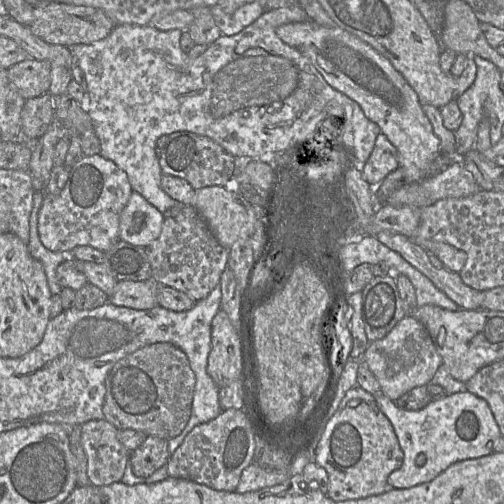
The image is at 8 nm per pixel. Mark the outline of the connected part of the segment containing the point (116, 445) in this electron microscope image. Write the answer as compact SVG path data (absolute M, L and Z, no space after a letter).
M106 419L81 425L81 441L87 457L87 476L94 487L120 482L131 452L118 439L119 430Z

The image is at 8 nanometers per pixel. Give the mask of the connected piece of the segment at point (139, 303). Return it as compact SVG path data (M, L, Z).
M153 280L117 282L108 302L136 310L149 310L158 306L156 282Z

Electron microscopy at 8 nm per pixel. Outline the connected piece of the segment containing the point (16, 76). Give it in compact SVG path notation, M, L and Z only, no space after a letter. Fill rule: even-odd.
M28 56L8 68L7 72L18 93L28 100L49 92L51 69L50 61L36 60Z

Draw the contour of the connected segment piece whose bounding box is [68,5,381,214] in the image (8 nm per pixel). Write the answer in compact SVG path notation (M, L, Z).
M299 5L264 11L254 22L245 27L239 33L232 36L225 36L222 34L217 40L208 45L204 53L195 59L189 58L187 53L183 52L180 47L182 30L174 29L169 31L160 31L151 25L117 25L113 28L111 33L103 39L89 44L75 44L68 47L72 55L77 58L79 66L85 76L87 93L90 99L88 114L92 120L95 134L100 140L100 155L113 161L117 166L119 166L127 174L133 191L141 194L162 214L167 209L171 208L171 204L181 203L171 198L161 187L161 178L163 173L159 164L156 140L163 135L169 135L178 131L188 131L200 136L208 137L221 145L235 158L270 159L271 161L272 159L281 159L285 157L288 152L298 152L298 150L305 145L306 140L310 135L315 135L317 132L320 132L323 129L323 124L331 123L332 127L330 127L329 130L337 131L337 135L340 136L340 139L331 139L333 141L333 146L338 146L338 148L343 149L348 154L348 163L361 166L368 160L374 149L376 138L381 133L380 127L364 115L362 109L355 101L332 88L308 57L303 55L294 47L284 43L276 34L277 28L281 25L294 22L305 22L308 20L310 19L307 13Z

